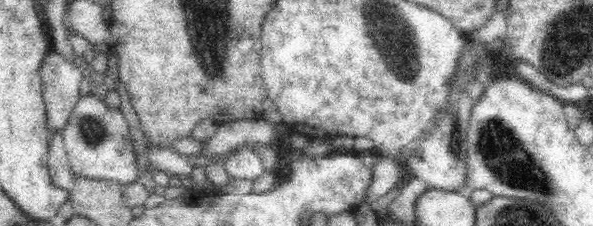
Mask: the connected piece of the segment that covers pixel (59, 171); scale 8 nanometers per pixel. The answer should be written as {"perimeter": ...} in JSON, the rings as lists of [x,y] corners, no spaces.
{"perimeter":[[[57,132],[50,138],[47,168],[49,178],[55,188],[68,191],[75,188],[76,178],[71,174],[68,166],[68,158],[61,132]]]}

